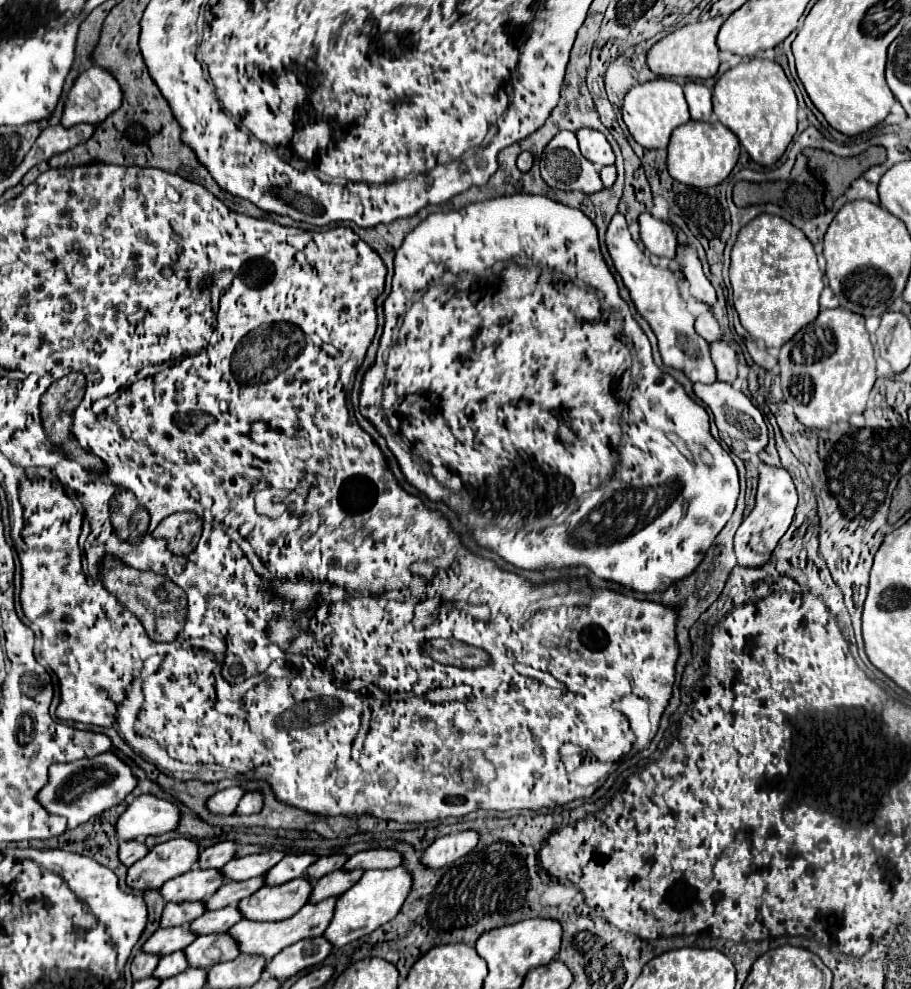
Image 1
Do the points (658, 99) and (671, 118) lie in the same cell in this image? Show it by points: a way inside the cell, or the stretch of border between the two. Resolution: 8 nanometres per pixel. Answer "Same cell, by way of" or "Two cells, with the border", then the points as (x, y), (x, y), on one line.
Same cell, by way of (665, 109)

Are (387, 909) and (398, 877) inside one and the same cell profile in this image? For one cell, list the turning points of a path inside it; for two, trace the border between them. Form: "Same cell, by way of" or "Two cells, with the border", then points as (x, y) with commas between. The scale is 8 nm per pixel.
Same cell, by way of (395, 894)

